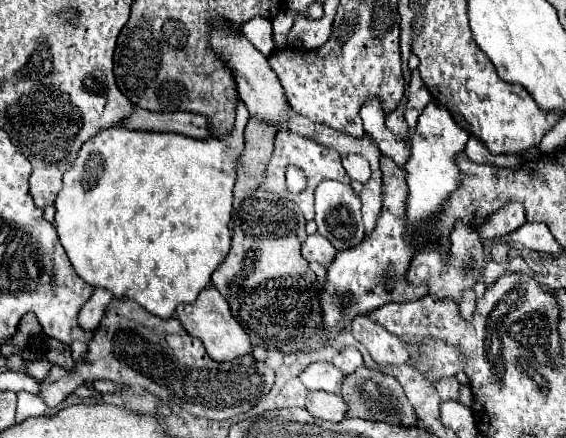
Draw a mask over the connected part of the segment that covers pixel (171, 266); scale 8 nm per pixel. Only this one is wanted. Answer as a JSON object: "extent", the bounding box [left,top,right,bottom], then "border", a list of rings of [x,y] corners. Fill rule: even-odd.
{"extent":[55,101,249,319],"border":[[[243,101],[237,103],[237,119],[235,127],[229,135],[223,139],[193,139],[185,137],[179,133],[157,133],[157,131],[129,131],[127,127],[113,125],[107,129],[101,129],[95,137],[83,143],[79,149],[79,155],[73,163],[73,167],[63,175],[63,189],[59,191],[55,199],[55,227],[59,233],[59,241],[77,271],[81,279],[85,279],[93,287],[107,287],[113,291],[115,297],[129,297],[137,301],[141,307],[145,307],[149,313],[169,319],[175,315],[177,305],[181,303],[193,303],[197,295],[209,285],[211,273],[217,269],[217,265],[227,257],[229,247],[231,247],[231,231],[229,231],[229,221],[231,221],[231,205],[233,205],[233,185],[237,179],[237,159],[241,157],[243,151],[243,129],[247,125],[249,111]]]}

